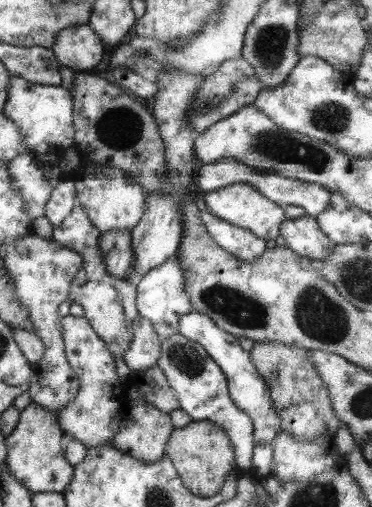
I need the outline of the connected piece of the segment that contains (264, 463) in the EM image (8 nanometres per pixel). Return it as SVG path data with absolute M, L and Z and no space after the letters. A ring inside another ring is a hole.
M190 310L188 314L180 317L178 321L178 333L184 335L187 339L202 345L211 359L219 365L219 368L226 375L228 382L228 391L230 392L233 403L237 405L253 422L254 431L254 451L252 455L251 470L256 475L265 477L271 476L273 459L273 439L281 432L281 418L273 410L273 401L267 382L257 374L257 369L253 365L250 352L245 351L238 338L224 329L221 329L210 317L204 313Z

